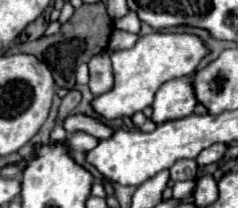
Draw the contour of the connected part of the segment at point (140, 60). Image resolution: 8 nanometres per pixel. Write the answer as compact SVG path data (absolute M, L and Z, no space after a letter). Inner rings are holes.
M147 34L137 40L137 44L129 50L107 50L113 62L113 88L109 92L103 92L93 98L91 108L95 116L103 120L115 120L133 116L135 112L141 112L143 108L153 104L155 92L161 88L161 84L189 76L201 58L207 54L205 44L189 34Z

